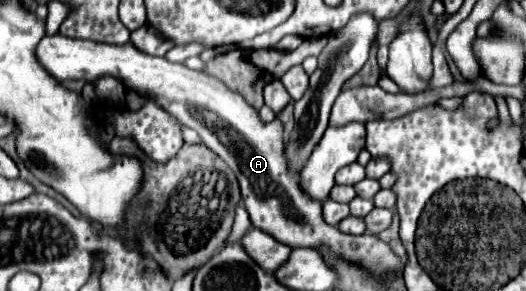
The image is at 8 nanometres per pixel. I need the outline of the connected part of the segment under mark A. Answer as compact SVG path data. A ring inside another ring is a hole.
M60 33L46 35L38 43L36 59L54 79L60 81L84 79L96 83L96 79L112 75L126 87L158 99L166 111L176 115L176 119L180 119L180 123L186 127L194 129L202 141L234 171L252 227L262 229L280 243L288 243L292 249L330 247L344 259L358 261L372 269L376 275L388 275L390 271L398 269L400 259L376 235L346 235L322 219L322 203L304 193L298 173L288 167L282 141L282 123L278 119L264 123L258 115L258 109L248 105L240 93L228 89L220 79L202 71L192 71L180 63L170 63L164 57L144 55L132 43L100 45L94 41L70 39Z

